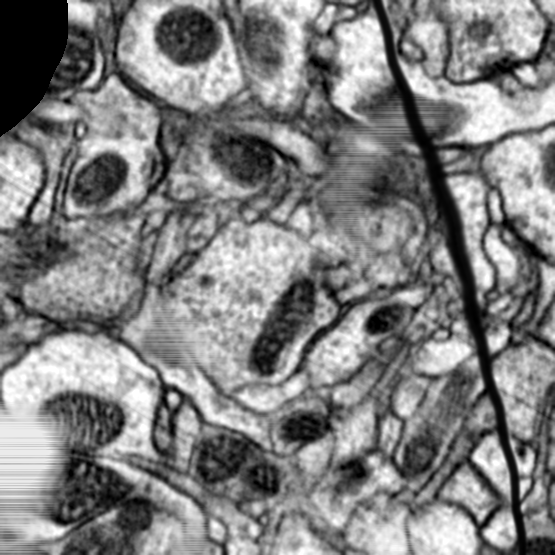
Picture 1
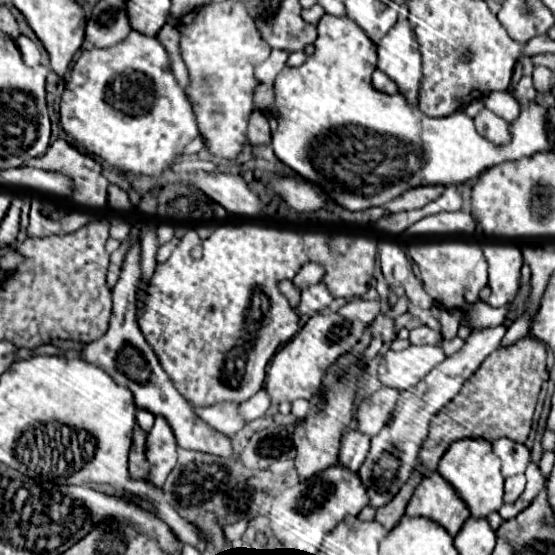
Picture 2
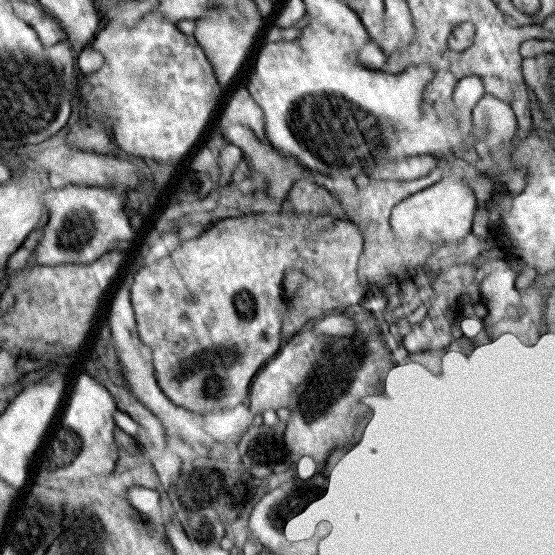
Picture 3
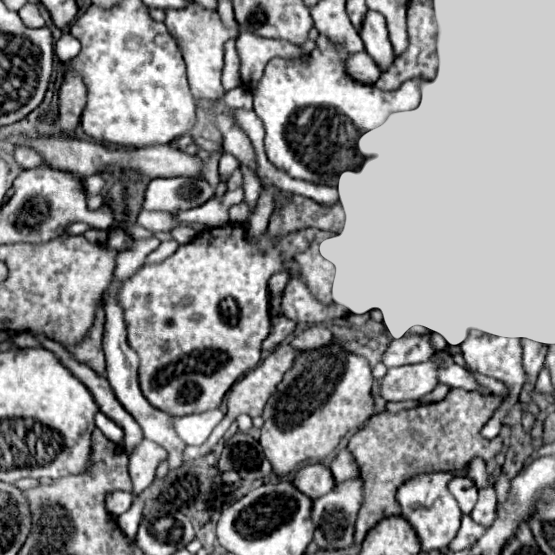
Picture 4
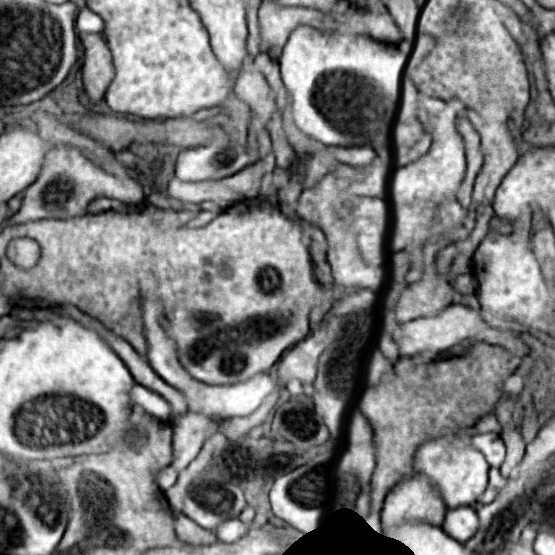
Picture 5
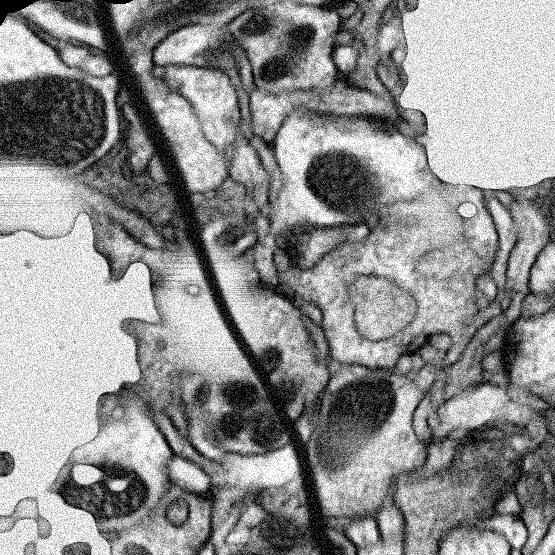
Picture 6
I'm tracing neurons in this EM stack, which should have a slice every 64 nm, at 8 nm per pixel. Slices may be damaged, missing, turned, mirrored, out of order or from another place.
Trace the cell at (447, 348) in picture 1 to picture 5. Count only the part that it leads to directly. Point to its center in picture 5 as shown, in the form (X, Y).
(434, 334)

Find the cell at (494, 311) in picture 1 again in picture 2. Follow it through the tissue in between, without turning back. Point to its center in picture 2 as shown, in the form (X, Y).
(505, 258)

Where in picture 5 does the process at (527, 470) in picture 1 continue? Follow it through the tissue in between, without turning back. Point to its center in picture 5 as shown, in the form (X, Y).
(492, 446)

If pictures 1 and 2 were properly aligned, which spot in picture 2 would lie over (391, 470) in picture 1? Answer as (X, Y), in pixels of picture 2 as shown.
(357, 484)

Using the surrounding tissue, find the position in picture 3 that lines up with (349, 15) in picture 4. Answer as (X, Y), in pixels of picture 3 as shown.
(346, 0)

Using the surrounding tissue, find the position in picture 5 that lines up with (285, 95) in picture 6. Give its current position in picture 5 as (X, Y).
(290, 13)

